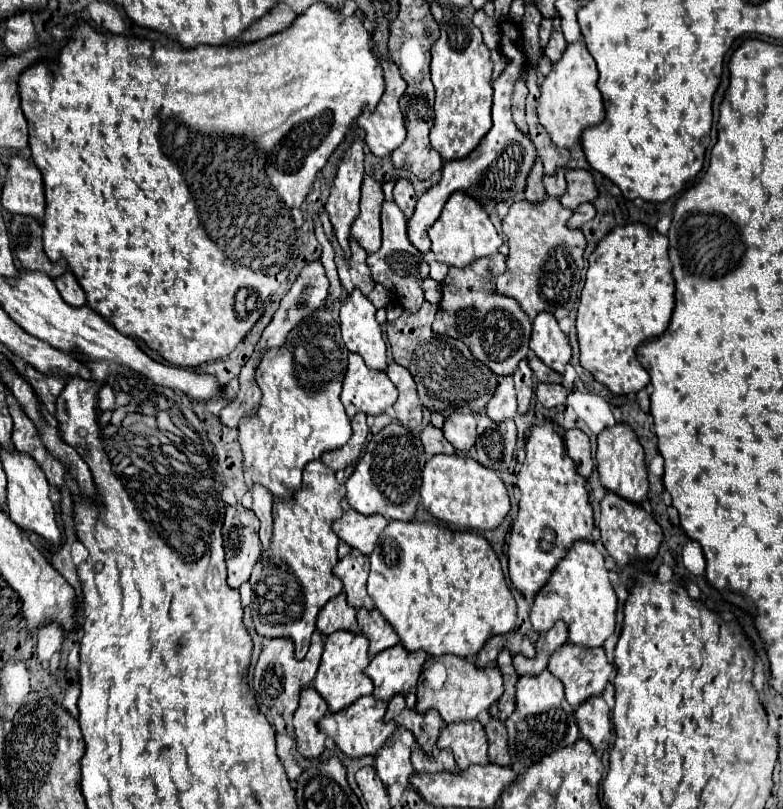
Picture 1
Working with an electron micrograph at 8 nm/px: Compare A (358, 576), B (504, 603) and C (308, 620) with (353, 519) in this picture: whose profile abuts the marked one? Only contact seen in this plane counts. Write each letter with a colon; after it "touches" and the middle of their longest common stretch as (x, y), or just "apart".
A: touches (360, 551)
B: touches (378, 538)
C: touches (333, 530)

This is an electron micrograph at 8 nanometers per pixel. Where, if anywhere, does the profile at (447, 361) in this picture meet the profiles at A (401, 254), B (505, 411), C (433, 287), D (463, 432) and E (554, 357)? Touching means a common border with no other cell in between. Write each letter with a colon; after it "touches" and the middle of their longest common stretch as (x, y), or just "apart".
A: touches (416, 309)
B: touches (491, 394)
C: touches (431, 302)
D: touches (461, 411)
E: apart

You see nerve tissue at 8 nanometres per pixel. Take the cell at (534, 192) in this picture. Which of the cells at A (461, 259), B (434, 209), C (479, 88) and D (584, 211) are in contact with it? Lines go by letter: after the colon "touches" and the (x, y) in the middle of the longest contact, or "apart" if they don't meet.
A: apart
B: touches (526, 176)
C: apart
D: apart

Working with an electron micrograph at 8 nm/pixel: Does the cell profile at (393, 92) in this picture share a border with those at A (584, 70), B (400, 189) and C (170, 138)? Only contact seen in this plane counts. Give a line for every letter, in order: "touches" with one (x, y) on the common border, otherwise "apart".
A: apart
B: apart
C: touches (380, 97)

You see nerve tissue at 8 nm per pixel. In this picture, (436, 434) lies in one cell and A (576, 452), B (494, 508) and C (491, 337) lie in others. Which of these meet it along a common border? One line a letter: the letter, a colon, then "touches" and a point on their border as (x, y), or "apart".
A: apart
B: touches (442, 453)
C: apart

